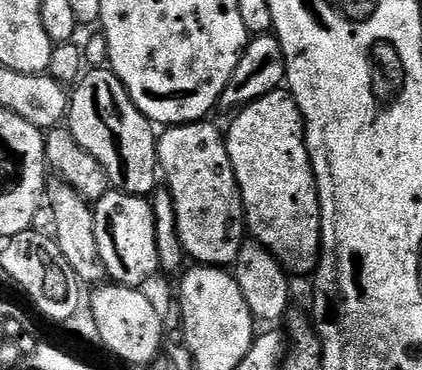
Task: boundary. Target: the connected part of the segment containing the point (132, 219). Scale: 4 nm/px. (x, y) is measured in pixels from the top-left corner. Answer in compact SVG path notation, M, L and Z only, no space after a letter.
M110 191L102 195L92 208L95 240L106 274L119 285L144 286L144 281L159 269L155 251L155 215L152 204L146 198L136 197L134 193Z

